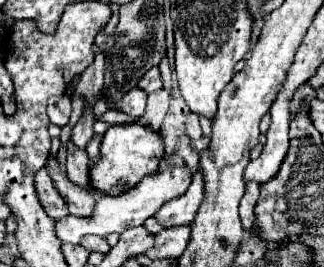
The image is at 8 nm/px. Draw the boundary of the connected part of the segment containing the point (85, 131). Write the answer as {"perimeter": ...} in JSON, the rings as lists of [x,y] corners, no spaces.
{"perimeter":[[[83,112],[81,120],[75,124],[73,132],[71,132],[71,142],[77,146],[77,148],[85,148],[87,142],[93,138],[93,112]]]}

